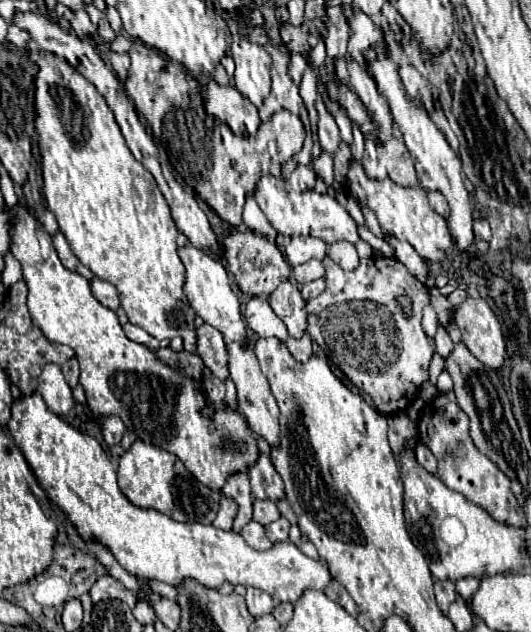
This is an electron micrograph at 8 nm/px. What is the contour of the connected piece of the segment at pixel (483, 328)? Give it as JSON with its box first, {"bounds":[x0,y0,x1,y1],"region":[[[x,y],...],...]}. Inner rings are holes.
{"bounds":[454,297,506,367],"region":[[[468,297],[456,307],[454,321],[470,353],[488,367],[502,367],[506,359],[506,341],[502,327],[484,299]]]}

